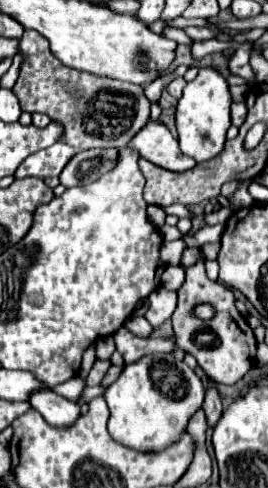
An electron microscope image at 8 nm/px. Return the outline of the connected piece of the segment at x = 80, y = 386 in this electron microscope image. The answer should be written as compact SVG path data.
M75 375L73 379L65 381L63 385L53 387L53 391L57 391L59 395L63 395L63 397L67 397L67 399L79 401L79 399L81 399L81 395L83 395L83 391L85 391L85 387L87 387L87 385L85 385L85 377Z

